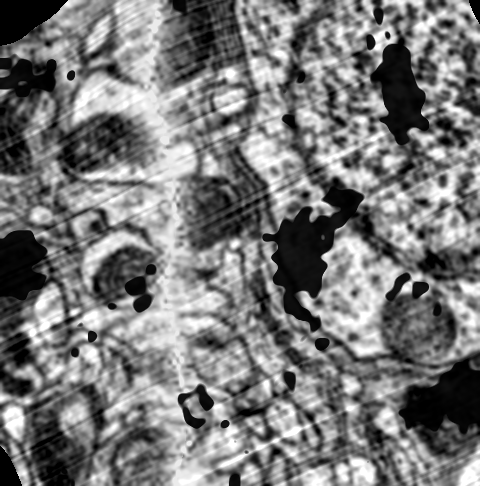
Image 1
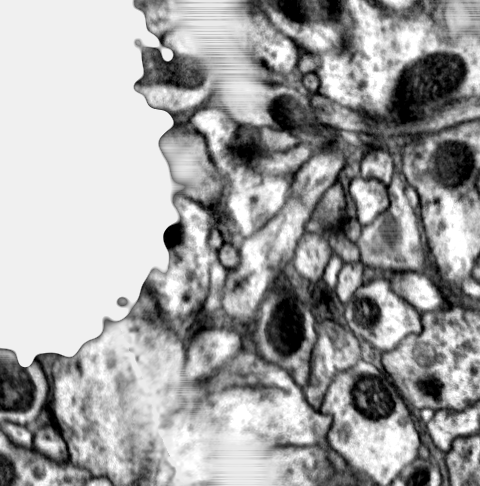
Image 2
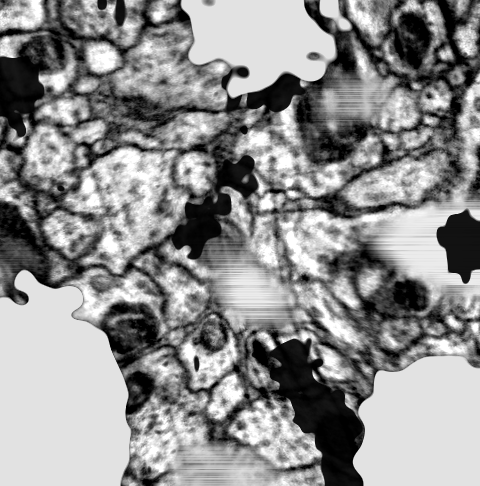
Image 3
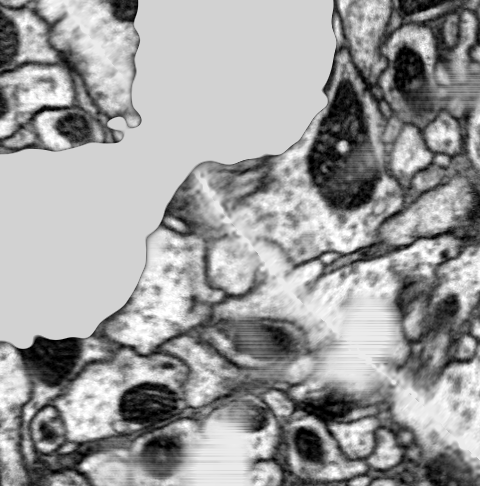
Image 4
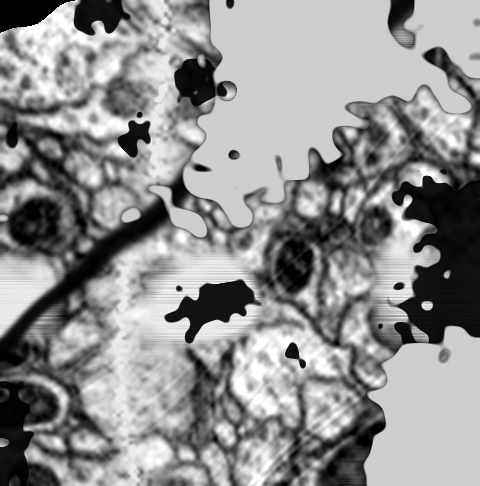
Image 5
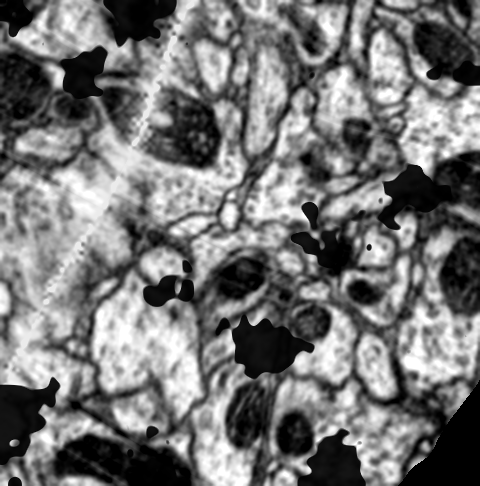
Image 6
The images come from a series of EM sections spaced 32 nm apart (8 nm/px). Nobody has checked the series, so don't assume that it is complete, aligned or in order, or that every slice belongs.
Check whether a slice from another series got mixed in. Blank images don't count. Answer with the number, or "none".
1

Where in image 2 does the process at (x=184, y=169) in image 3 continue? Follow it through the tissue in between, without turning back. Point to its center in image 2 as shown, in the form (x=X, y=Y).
(x=210, y=349)

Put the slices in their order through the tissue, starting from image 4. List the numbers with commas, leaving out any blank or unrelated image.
4, 6, 3, 5, 2

